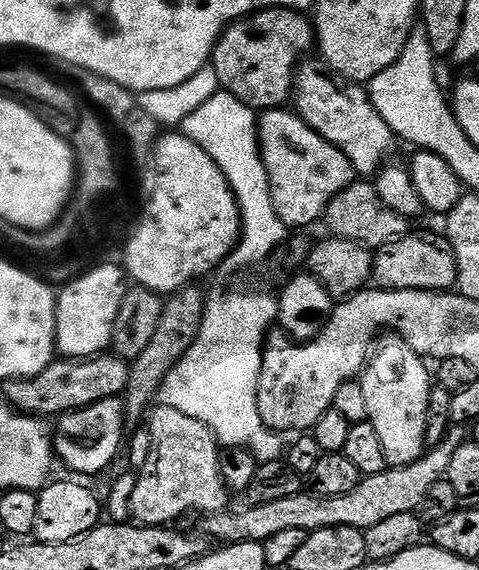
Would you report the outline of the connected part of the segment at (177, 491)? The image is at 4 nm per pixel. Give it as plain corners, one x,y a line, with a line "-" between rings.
159,406
149,415
151,475
138,476
131,498
130,518
144,527
167,527
178,524
175,522
186,515
210,517
226,512
229,488
223,482
219,440
201,421
175,407

